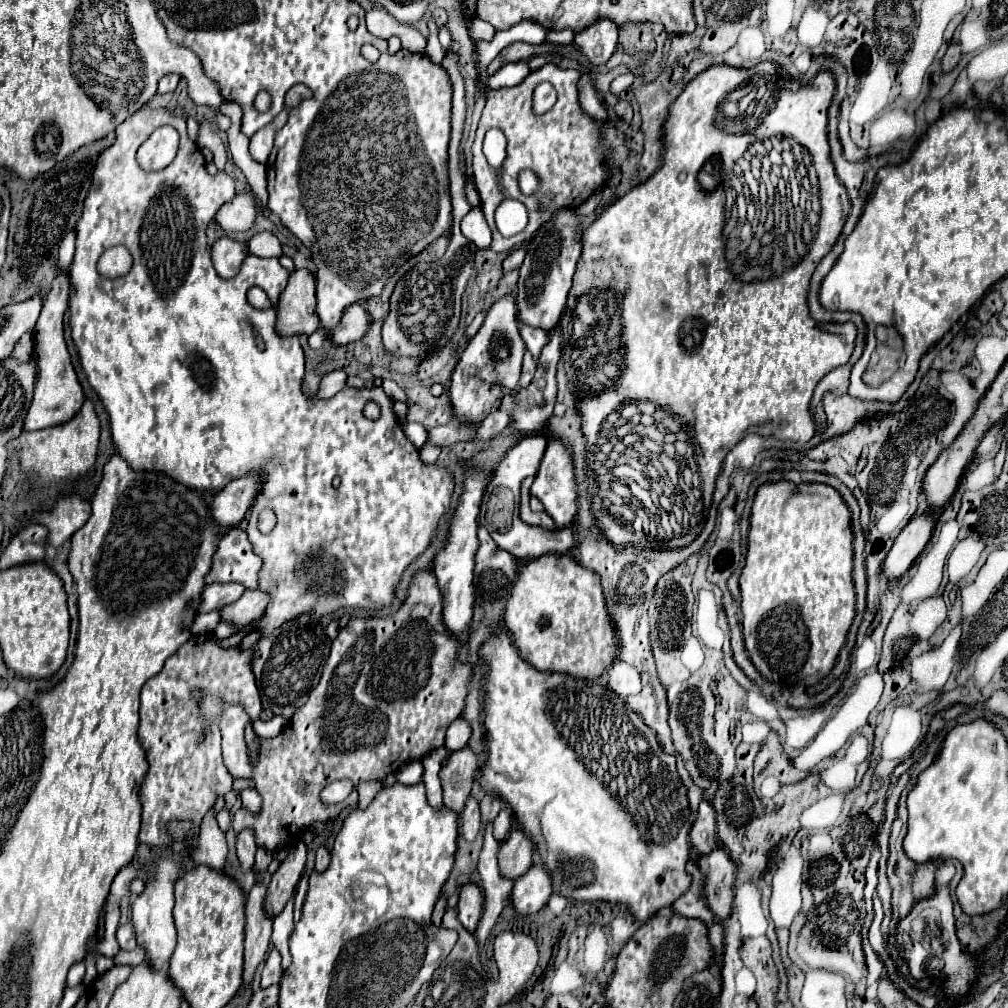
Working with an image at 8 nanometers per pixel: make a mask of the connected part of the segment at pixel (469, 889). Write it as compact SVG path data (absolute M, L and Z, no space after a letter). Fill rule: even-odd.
M463 884L459 890L459 902L457 902L457 912L461 924L469 930L475 932L479 916L483 910L483 892L475 884Z

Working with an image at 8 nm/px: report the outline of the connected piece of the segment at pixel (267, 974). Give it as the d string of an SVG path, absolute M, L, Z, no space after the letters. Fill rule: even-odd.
M273 948L273 950L267 954L267 960L265 960L265 968L263 968L263 974L261 974L261 988L269 988L271 984L279 984L281 976L283 976L281 956L279 956L279 952Z

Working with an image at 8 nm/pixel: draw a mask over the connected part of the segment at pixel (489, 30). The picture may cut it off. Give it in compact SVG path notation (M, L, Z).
M475 18L473 24L469 26L469 36L473 40L487 40L487 42L491 42L493 36L495 36L495 28L489 22Z

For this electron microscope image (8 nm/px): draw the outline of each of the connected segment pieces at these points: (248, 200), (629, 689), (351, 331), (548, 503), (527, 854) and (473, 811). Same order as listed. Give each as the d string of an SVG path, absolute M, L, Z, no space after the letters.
M237 192L235 198L225 202L215 216L215 222L223 232L245 232L255 226L255 220L257 202L253 198L253 192L247 194Z
M615 658L615 662L609 666L609 688L615 690L619 696L627 698L631 694L641 692L641 676L635 670L635 666Z
M353 304L353 306L349 306L349 310L345 310L341 322L333 330L333 334L329 334L329 340L337 346L357 342L359 338L365 336L369 324L371 324L371 318L369 318L367 310L361 304Z
M549 438L541 466L539 466L535 480L531 484L531 494L543 502L545 512L555 520L557 528L567 526L577 514L577 492L575 490L577 490L577 484L575 484L575 474L573 474L571 450L565 442L557 440L557 438Z
M521 828L511 830L499 848L499 872L501 876L515 880L523 876L533 864L533 844Z
M469 798L467 804L465 804L465 810L461 814L461 832L463 832L463 838L467 842L473 842L479 834L479 826L481 826L481 820L479 820L479 804L477 800Z

